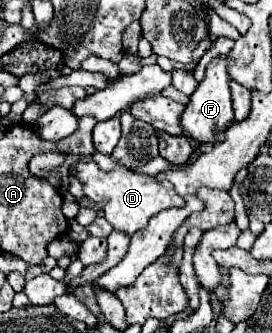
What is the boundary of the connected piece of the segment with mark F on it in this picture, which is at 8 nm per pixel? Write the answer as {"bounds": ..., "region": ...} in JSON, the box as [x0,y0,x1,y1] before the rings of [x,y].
{"bounds":[182,55,234,143],"region":[[[220,55],[210,61],[206,67],[206,77],[198,85],[198,89],[190,95],[190,103],[186,105],[182,113],[182,127],[188,137],[192,137],[198,143],[216,143],[222,139],[226,127],[234,121],[234,107],[232,107],[232,93],[230,93],[230,75],[228,75],[230,59]]]}

